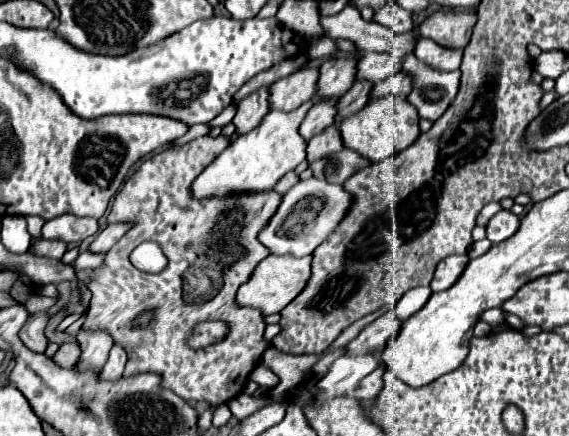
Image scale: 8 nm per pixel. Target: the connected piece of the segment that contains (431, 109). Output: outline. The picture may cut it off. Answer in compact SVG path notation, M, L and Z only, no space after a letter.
M409 52L403 56L403 72L413 82L413 90L407 100L417 108L419 116L429 118L433 122L441 118L461 86L461 70L433 70L419 62L413 52Z

